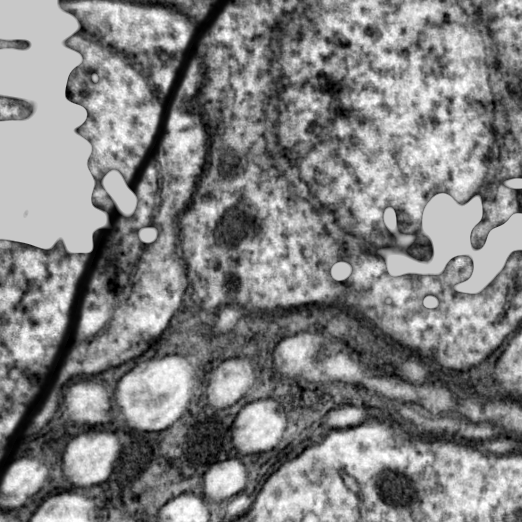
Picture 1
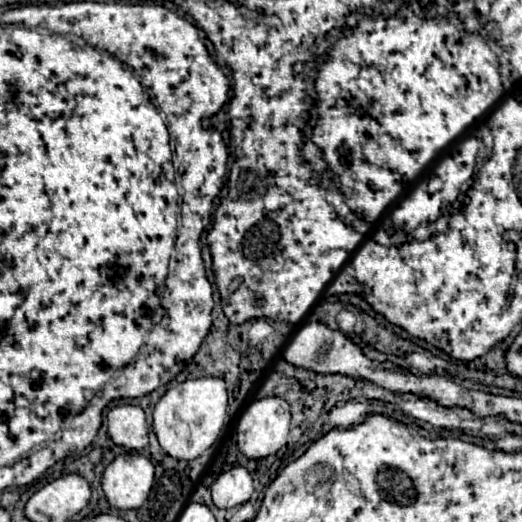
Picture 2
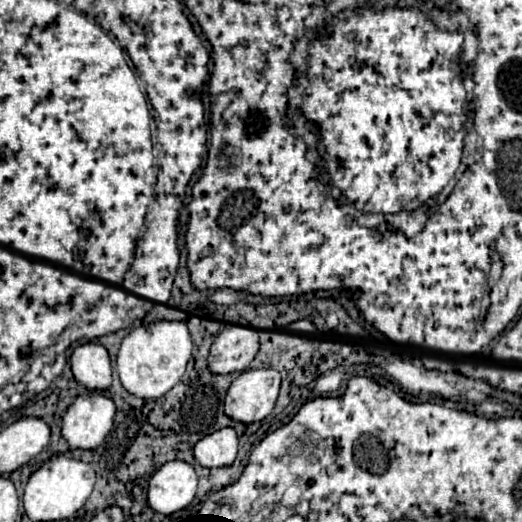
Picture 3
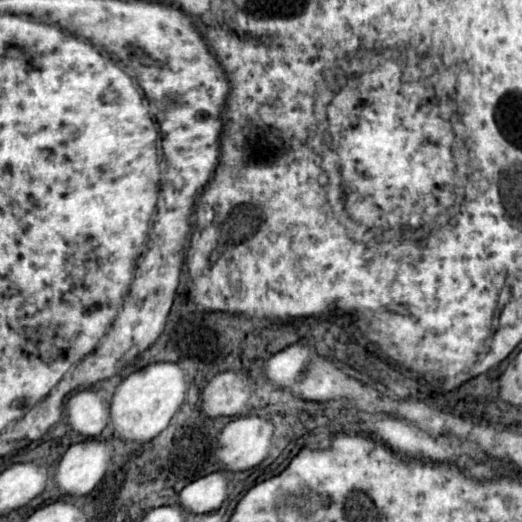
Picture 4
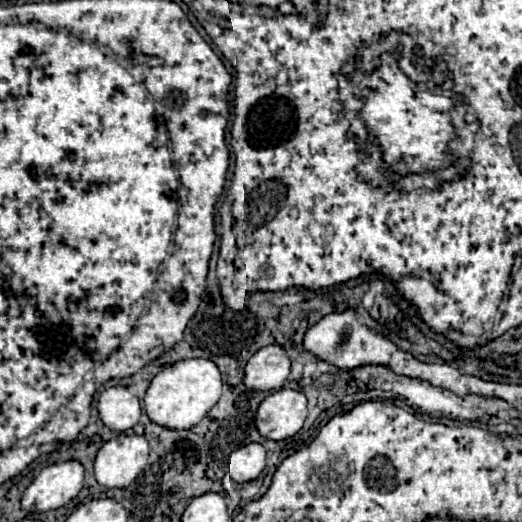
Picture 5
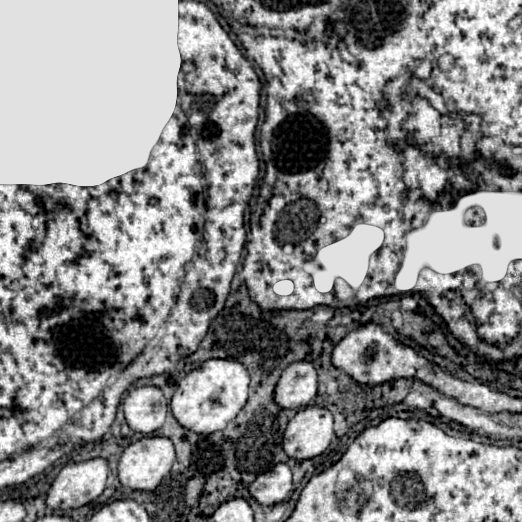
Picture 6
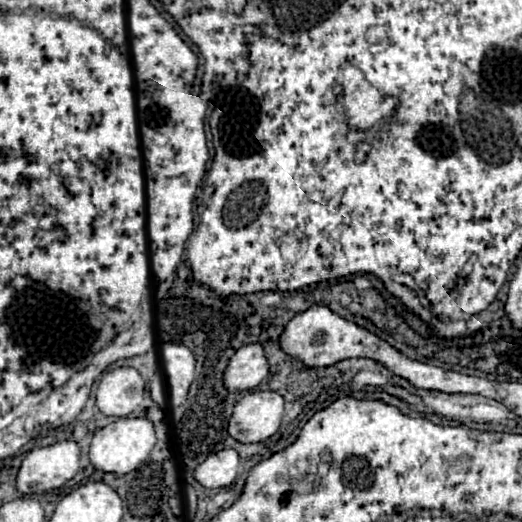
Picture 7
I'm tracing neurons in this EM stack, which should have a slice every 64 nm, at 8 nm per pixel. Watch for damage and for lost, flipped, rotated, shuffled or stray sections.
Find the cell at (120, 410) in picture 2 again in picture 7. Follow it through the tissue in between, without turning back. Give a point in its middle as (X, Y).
(121, 391)

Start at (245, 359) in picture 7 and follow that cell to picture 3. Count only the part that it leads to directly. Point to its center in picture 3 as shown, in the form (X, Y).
(235, 350)

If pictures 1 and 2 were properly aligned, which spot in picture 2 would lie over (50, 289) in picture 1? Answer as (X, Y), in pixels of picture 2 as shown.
(49, 294)

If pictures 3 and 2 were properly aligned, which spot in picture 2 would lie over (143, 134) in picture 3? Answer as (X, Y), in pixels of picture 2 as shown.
(166, 161)

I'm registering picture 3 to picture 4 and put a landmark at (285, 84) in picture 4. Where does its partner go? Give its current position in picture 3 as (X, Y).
(275, 45)

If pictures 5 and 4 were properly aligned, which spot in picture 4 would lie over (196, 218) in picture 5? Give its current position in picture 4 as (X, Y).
(177, 209)

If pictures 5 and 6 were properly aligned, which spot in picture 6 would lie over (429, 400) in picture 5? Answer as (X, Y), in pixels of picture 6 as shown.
(457, 420)

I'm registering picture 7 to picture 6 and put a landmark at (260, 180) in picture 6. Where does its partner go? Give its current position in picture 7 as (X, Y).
(207, 167)

